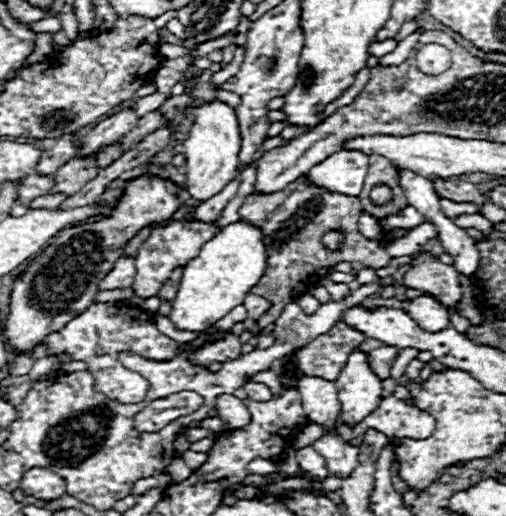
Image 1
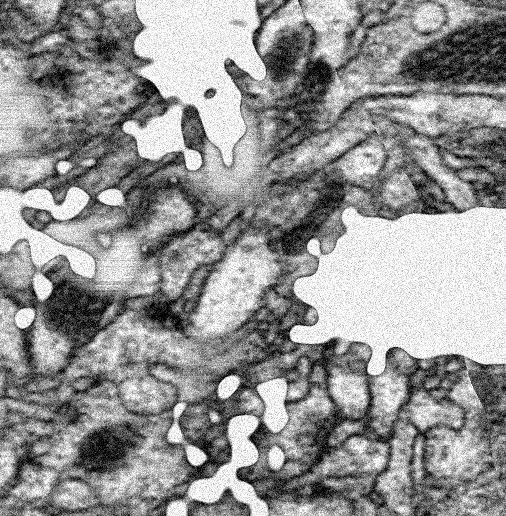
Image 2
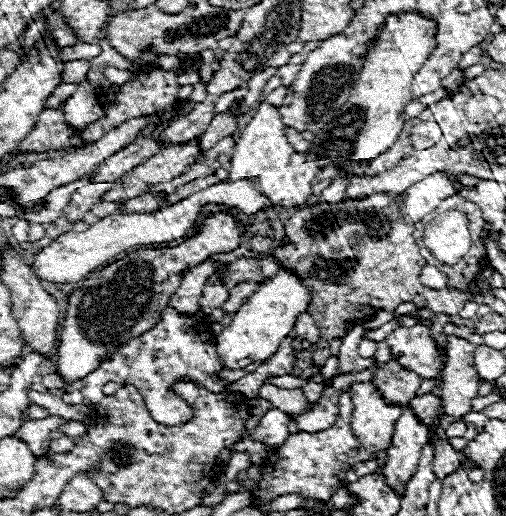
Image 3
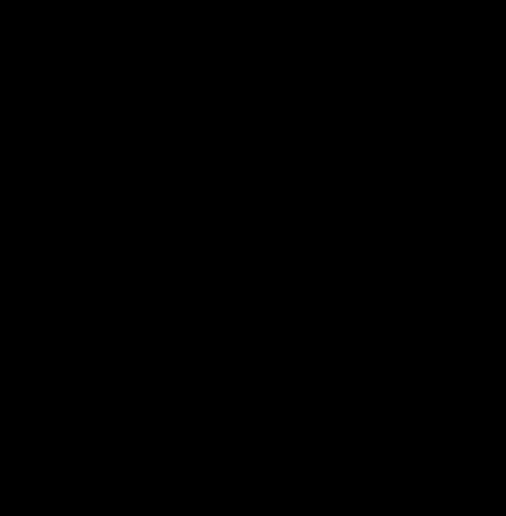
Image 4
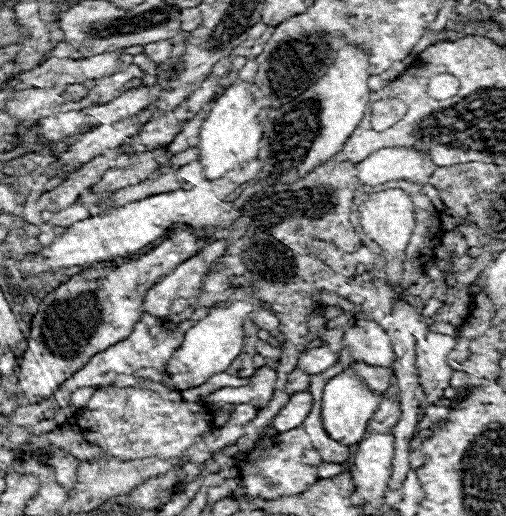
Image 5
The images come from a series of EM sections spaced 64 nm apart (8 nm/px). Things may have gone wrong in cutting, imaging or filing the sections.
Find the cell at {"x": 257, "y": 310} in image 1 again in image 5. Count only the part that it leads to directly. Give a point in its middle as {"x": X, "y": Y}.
{"x": 264, "y": 319}

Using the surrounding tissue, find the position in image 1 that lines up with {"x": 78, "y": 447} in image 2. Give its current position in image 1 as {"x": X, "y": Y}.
{"x": 46, "y": 435}

